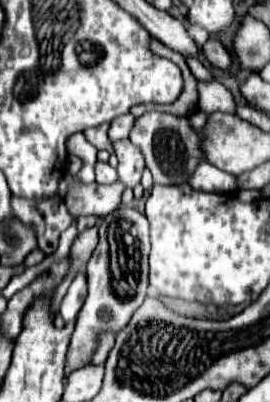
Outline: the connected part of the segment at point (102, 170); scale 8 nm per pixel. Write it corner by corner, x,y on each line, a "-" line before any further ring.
97,162
95,174
97,174
97,182
99,182
99,184
115,184
115,182
117,182
117,170
111,168
111,166
105,164
105,162

